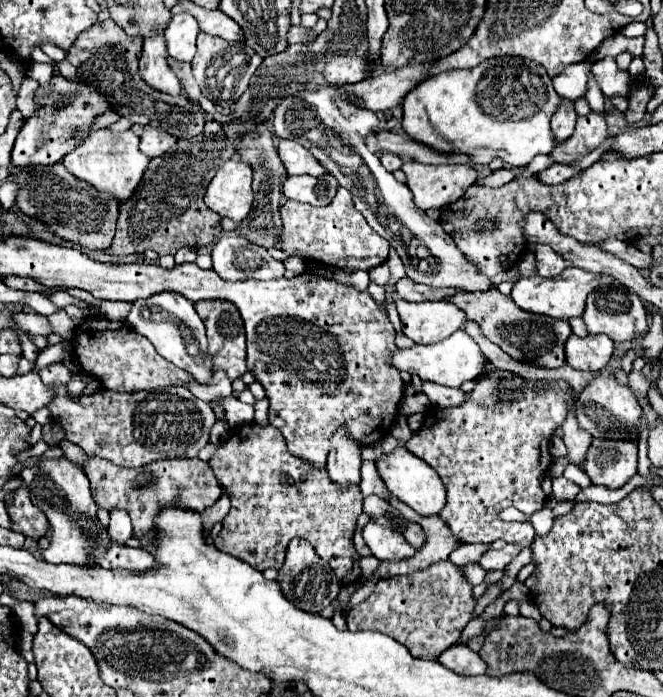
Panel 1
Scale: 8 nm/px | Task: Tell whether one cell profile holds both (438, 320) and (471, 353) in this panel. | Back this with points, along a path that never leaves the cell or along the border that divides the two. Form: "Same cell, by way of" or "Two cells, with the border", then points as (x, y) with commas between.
Two cells, with the border (416, 343), (426, 345), (436, 344), (442, 342), (443, 340), (446, 340), (447, 338), (449, 338), (449, 336), (452, 336), (457, 330), (463, 329)

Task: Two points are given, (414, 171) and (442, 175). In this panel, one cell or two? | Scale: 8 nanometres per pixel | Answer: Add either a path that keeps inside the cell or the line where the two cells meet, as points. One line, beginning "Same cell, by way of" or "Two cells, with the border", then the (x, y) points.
Same cell, by way of (428, 175)

